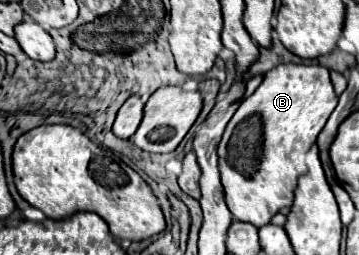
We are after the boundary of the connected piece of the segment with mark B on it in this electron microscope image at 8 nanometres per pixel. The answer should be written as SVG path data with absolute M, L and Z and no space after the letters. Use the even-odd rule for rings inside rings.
M285 63L277 65L269 73L265 73L263 83L257 87L253 95L249 95L233 119L229 121L223 139L219 143L219 173L225 189L225 201L229 211L239 221L249 221L255 227L263 227L269 219L283 207L289 207L293 201L293 191L297 179L307 171L305 155L307 149L315 143L319 131L325 127L329 115L337 107L337 95L333 91L333 83L329 79L329 71L323 65L301 65L301 63ZM251 107L259 107L265 121L265 147L261 153L261 165L255 177L245 177L235 171L227 159L227 141L237 123L241 123L247 115L251 115Z

